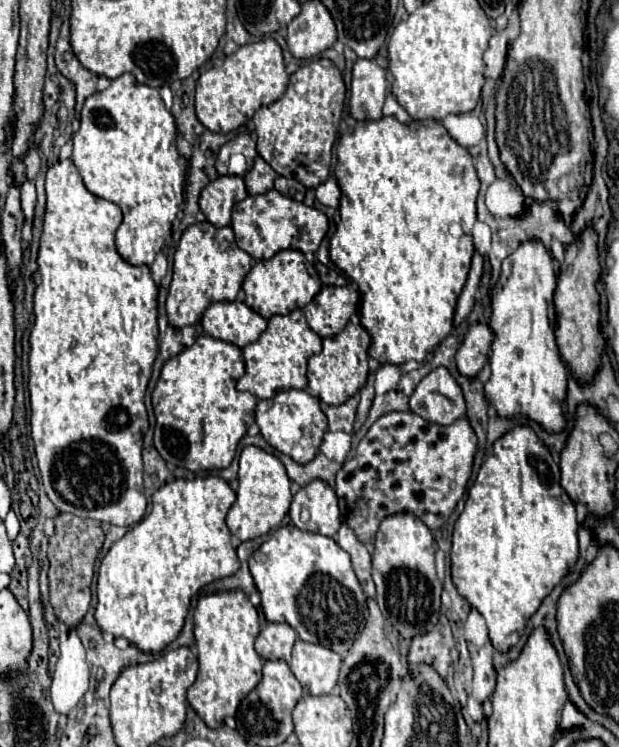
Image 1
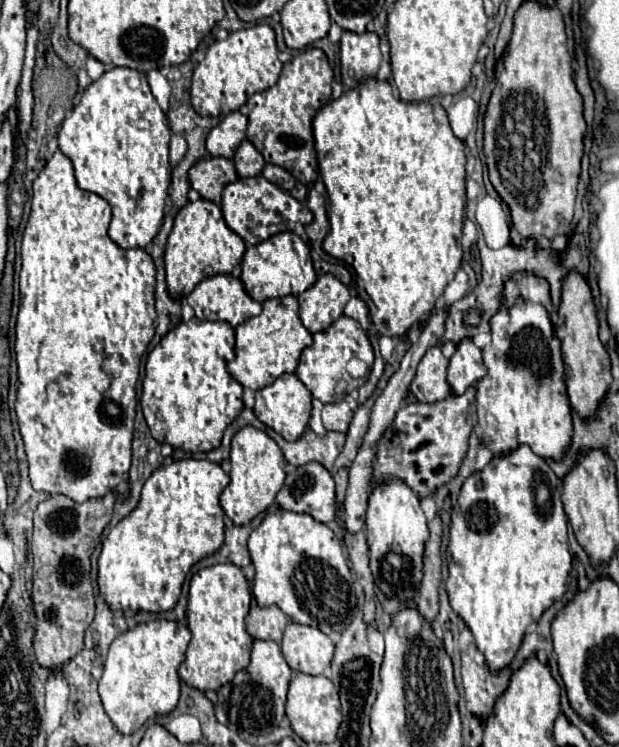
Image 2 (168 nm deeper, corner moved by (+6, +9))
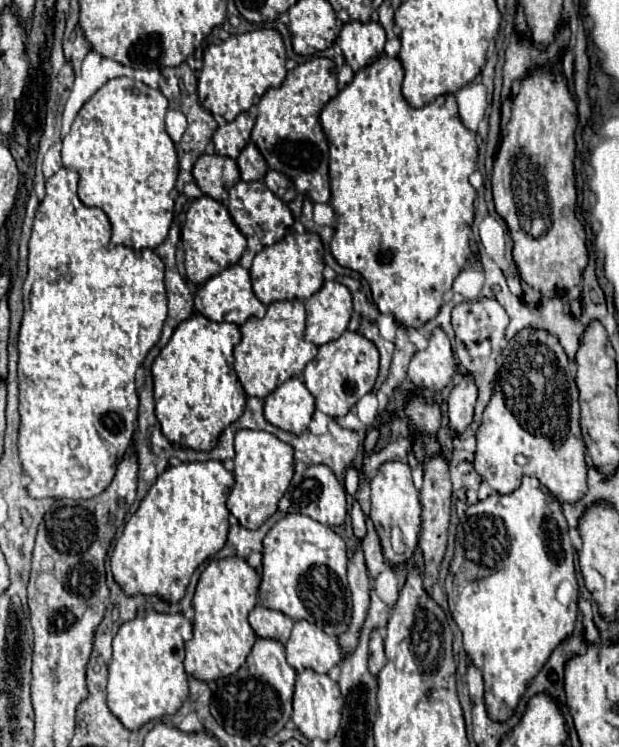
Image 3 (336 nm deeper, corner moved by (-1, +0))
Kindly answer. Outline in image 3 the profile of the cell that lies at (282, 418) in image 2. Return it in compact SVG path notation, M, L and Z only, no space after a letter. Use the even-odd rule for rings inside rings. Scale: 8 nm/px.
M302 378L282 382L270 396L264 398L264 416L274 426L292 434L302 434L314 414L314 398Z

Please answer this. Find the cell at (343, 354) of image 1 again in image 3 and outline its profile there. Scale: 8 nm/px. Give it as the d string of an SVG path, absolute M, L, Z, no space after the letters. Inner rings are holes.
M346 330L338 340L320 346L318 356L312 362L308 362L302 372L302 380L316 400L316 410L320 410L332 418L346 416L348 410L364 394L368 394L372 390L376 376L378 376L376 346L370 340L366 340L362 334L350 332L350 330Z

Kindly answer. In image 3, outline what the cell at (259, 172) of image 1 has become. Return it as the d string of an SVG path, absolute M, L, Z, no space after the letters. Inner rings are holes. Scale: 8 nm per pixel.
M246 144L246 148L238 156L238 168L240 168L240 178L244 182L252 180L262 180L264 174L268 172L268 164L264 162L262 154L256 150L256 144Z

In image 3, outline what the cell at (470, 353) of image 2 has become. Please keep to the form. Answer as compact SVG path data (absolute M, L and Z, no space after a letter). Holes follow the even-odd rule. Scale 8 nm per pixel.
M464 376L448 396L448 420L450 420L448 426L452 434L460 436L472 424L474 404L476 404L476 386L472 378Z

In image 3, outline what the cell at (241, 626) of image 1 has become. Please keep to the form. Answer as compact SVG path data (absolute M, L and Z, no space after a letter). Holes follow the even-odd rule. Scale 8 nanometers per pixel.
M238 556L212 560L200 574L194 606L194 636L184 644L184 668L198 680L218 680L220 676L234 674L250 654L256 634L248 624L248 612L258 604L258 572Z

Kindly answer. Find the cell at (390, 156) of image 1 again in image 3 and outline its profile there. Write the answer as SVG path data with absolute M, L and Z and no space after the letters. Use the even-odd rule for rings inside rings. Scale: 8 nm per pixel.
M378 56L324 106L320 122L330 144L330 206L336 214L331 253L340 266L364 276L382 314L394 314L406 328L418 328L438 314L444 294L470 256L476 198L470 174L476 170L478 144L476 134L458 116L454 94L442 94L432 104L412 108L400 92L403 78L398 58Z

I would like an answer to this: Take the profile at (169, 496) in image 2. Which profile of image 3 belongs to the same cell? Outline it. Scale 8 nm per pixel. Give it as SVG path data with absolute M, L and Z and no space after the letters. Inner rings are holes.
M182 462L180 466L168 466L152 484L144 500L140 502L134 516L126 522L122 536L116 542L112 554L112 574L128 594L158 594L166 600L180 600L186 592L190 576L194 570L216 554L224 546L224 538L228 536L228 508L226 500L234 486L234 474L228 472L222 462Z

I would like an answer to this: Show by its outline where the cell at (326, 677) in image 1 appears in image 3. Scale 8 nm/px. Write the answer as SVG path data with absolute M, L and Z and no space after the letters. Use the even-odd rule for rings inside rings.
M296 620L286 642L286 658L296 672L310 668L326 674L342 660L342 650L336 636L328 636L308 620Z

